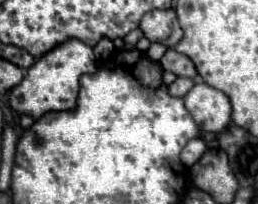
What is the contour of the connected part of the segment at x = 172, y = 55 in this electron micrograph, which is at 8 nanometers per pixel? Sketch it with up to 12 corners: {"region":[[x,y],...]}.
{"region":[[175,50],[163,54],[163,70],[195,78],[193,62]]}

